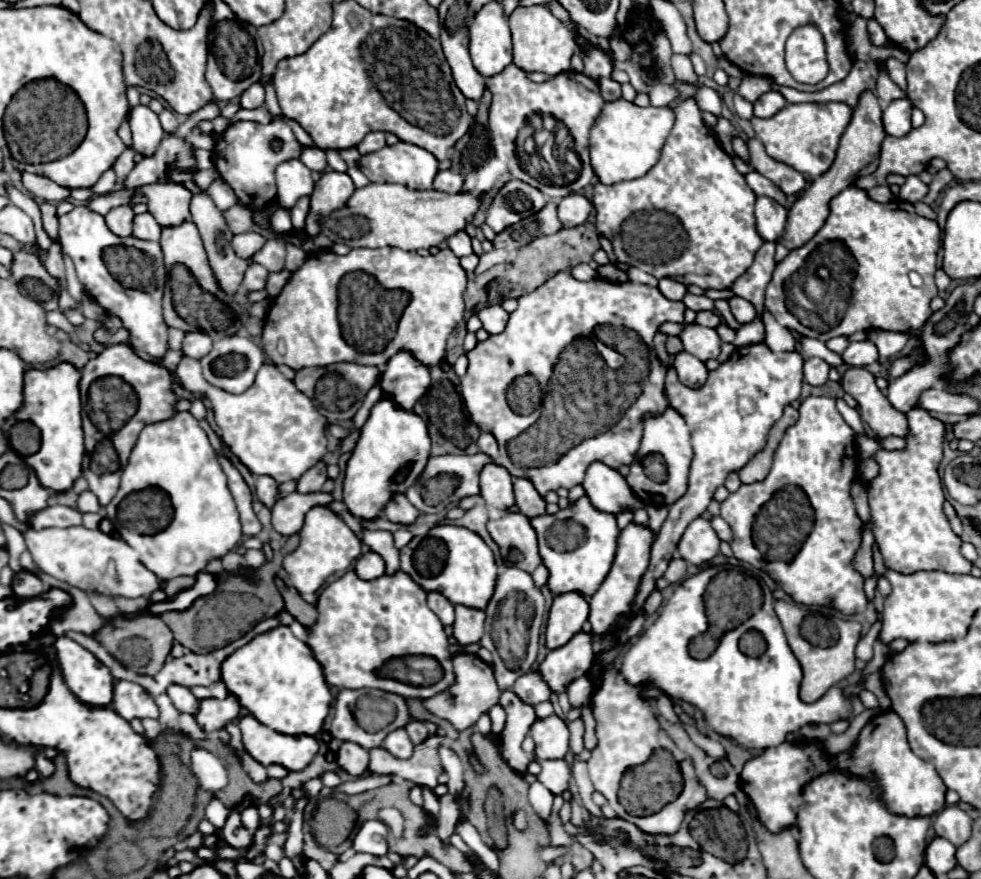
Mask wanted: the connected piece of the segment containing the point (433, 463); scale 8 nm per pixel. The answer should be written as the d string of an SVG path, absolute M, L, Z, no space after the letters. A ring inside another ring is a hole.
M477 453L477 455L459 455L459 457L453 457L453 455L445 455L445 457L429 457L429 460L425 466L423 475L427 479L431 477L437 477L439 473L449 473L449 475L455 475L459 477L459 485L457 489L453 491L453 499L447 499L457 503L459 499L467 497L467 495L475 495L479 493L479 473L481 469L489 463L489 455L485 453Z

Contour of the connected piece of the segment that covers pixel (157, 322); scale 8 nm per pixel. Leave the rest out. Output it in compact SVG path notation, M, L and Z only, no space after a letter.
M77 205L73 211L69 211L67 215L59 217L59 243L61 249L73 259L75 271L79 281L83 283L85 291L89 293L91 299L95 299L109 315L115 315L123 321L123 327L129 331L129 341L133 347L149 353L151 357L161 359L165 355L165 351L169 349L167 345L167 323L161 313L161 297L163 297L163 289L157 287L155 291L131 291L121 287L107 271L105 271L105 263L101 263L101 251L105 247L111 245L125 245L125 247L137 247L145 253L149 253L155 259L155 267L157 267L157 281L163 281L167 277L167 271L163 267L163 253L161 253L161 245L157 241L143 241L137 237L117 237L109 231L109 227L105 225L103 217L97 215L95 211L89 211L87 205Z

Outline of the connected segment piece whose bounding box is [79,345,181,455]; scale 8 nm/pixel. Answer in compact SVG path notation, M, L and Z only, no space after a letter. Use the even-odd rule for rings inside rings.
M111 345L111 347L105 347L97 357L91 357L87 361L87 365L81 369L81 391L87 391L87 387L99 379L99 377L105 377L105 375L119 375L123 377L137 393L138 397L138 409L137 412L125 425L123 429L119 429L117 433L111 435L111 443L117 451L117 455L129 455L131 449L135 447L137 443L137 437L141 433L141 429L149 423L157 423L157 421L165 421L165 419L171 419L173 415L177 415L177 401L181 399L175 391L173 391L173 385L171 385L171 375L165 367L159 367L159 365L153 365L153 363L147 363L143 359L139 359L133 349L129 345ZM115 439L117 439L117 445L115 445Z

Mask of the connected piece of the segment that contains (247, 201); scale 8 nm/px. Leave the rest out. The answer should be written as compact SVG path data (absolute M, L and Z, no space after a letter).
M273 119L269 125L253 123L253 121L237 121L231 123L223 137L215 143L215 167L219 175L229 183L235 191L241 205L259 211L271 205L277 197L275 187L275 167L289 159L299 159L301 145L295 139L291 127L279 119Z

